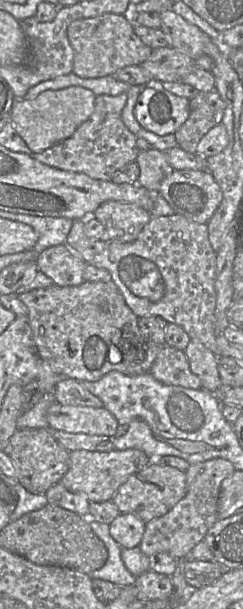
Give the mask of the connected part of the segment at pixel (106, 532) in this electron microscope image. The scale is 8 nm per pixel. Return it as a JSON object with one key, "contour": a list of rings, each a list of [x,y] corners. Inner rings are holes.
{"contour":[[[89,518],[89,524],[108,550],[105,565],[90,574],[92,579],[110,581],[119,586],[134,585],[136,577],[126,568],[121,558],[122,547],[110,534],[110,525]]]}

